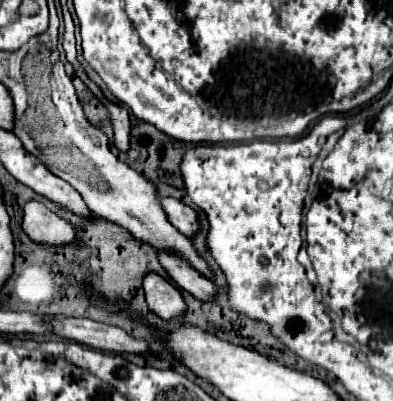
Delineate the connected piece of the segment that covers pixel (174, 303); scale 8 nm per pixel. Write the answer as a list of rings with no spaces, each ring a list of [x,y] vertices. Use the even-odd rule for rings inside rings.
[[[147,273],[143,277],[143,289],[149,309],[159,317],[173,319],[185,313],[185,301],[181,299],[181,291],[173,283],[167,283],[161,275]]]

